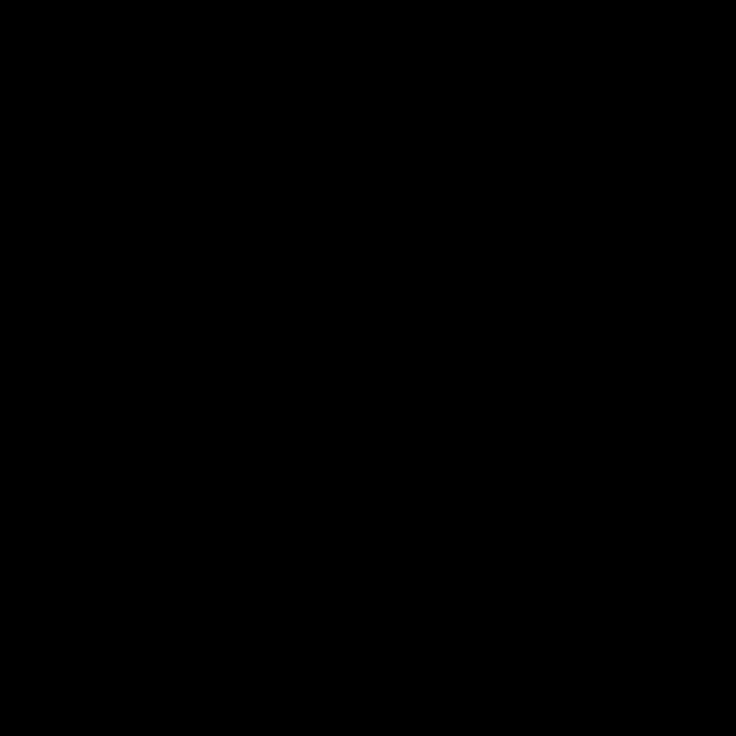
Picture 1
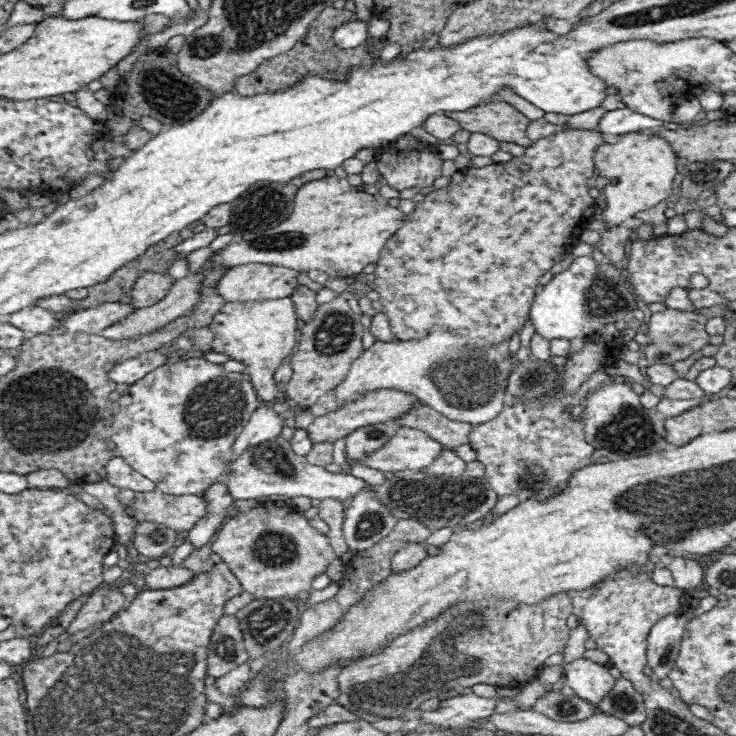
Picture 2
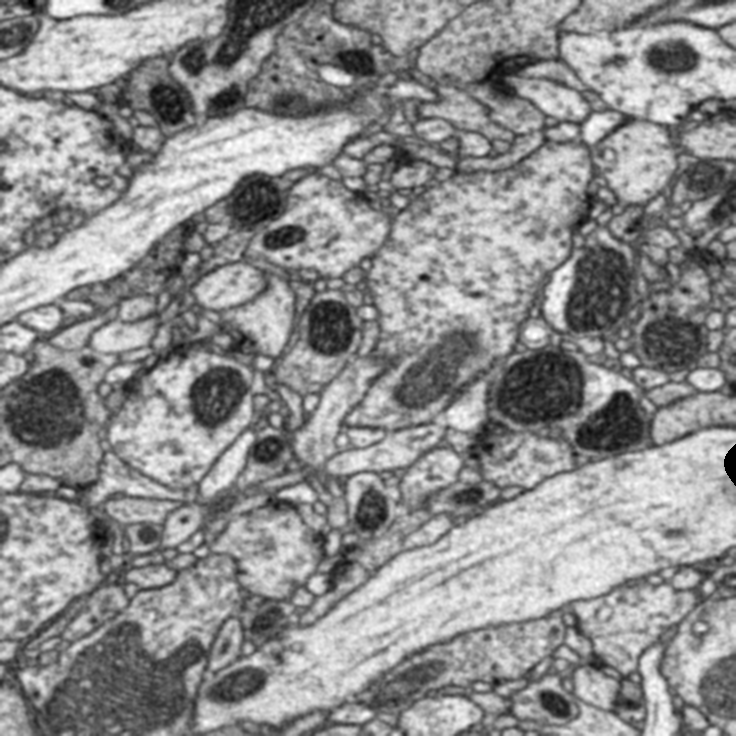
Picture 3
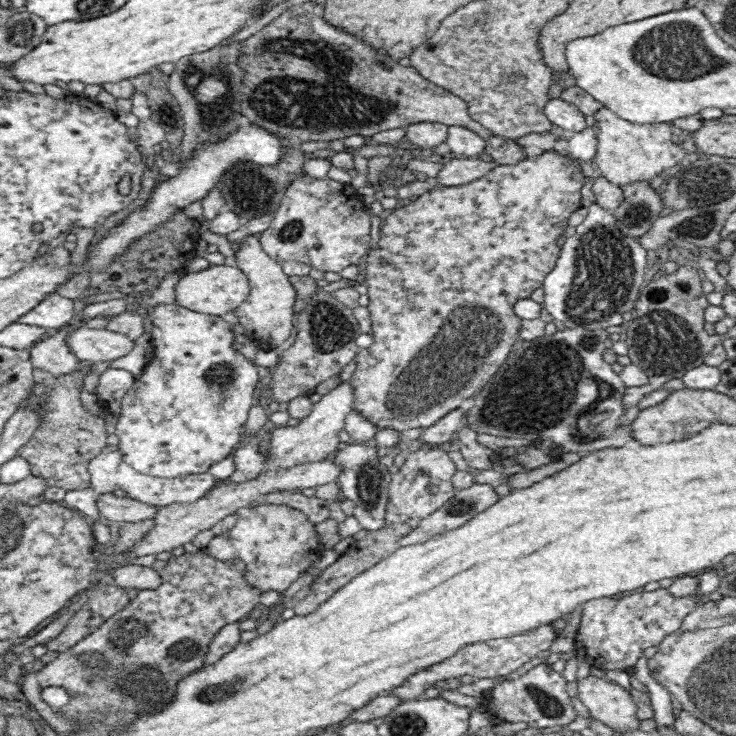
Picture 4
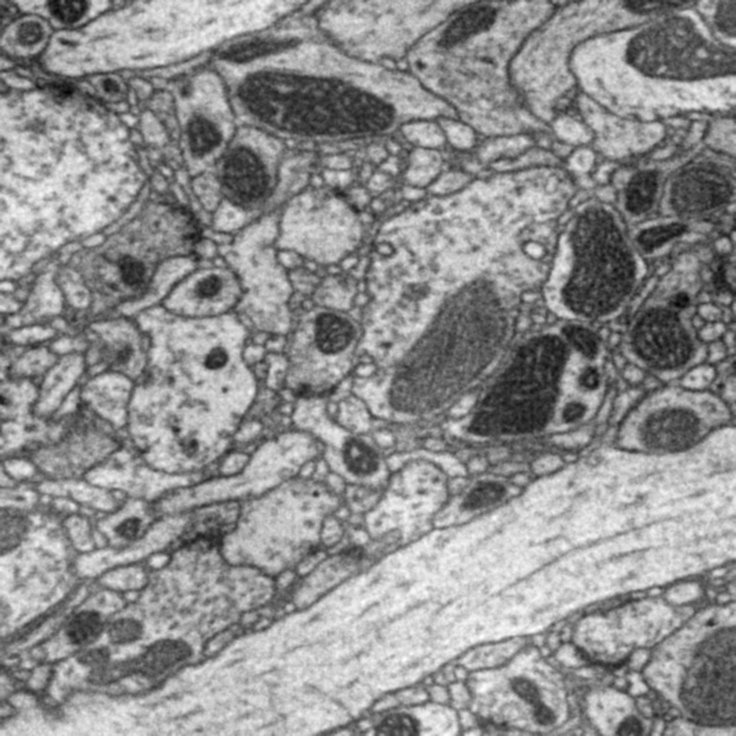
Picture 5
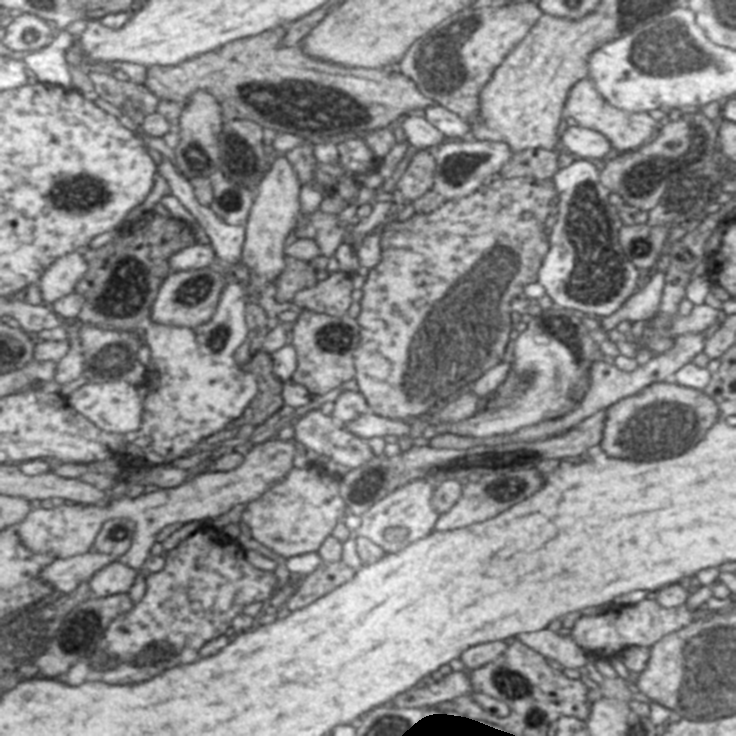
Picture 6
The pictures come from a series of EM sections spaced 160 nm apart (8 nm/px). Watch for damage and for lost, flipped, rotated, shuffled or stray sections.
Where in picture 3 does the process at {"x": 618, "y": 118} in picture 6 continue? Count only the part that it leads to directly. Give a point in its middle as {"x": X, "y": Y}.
{"x": 644, "y": 161}

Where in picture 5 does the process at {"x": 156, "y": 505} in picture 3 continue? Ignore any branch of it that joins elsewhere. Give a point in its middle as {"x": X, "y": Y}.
{"x": 80, "y": 490}

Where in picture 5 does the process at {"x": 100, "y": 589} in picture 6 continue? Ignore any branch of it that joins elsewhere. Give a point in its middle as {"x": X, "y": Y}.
{"x": 130, "y": 577}

